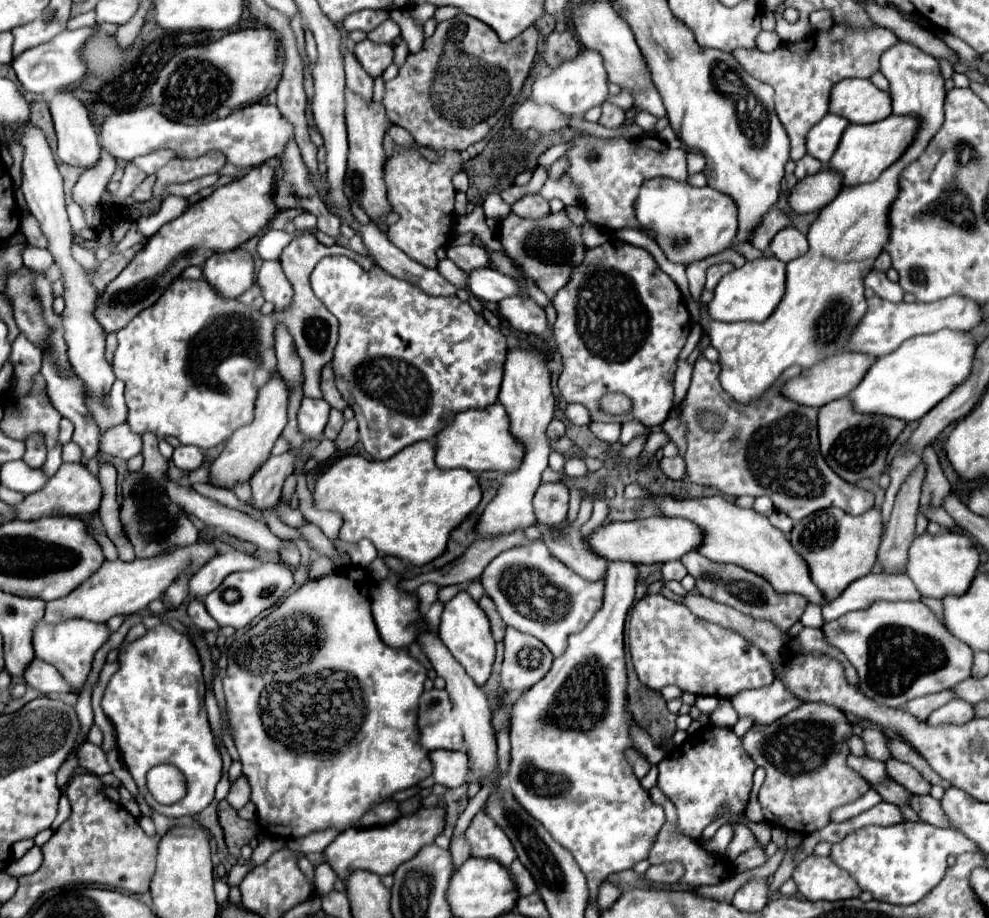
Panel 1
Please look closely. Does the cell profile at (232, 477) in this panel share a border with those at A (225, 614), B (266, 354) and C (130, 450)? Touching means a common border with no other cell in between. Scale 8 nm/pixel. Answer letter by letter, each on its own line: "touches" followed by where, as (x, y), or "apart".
A: apart
B: touches (253, 409)
C: apart

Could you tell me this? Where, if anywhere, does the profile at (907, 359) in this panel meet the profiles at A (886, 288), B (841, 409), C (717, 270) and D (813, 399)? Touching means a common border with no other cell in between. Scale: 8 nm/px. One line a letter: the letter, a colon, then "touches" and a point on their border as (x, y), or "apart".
A: apart
B: touches (876, 413)
C: apart
D: touches (863, 377)

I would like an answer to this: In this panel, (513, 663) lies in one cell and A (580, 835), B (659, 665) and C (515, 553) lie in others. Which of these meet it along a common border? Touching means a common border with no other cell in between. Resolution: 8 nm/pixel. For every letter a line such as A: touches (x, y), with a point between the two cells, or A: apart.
A: touches (542, 676)
B: apart
C: touches (534, 637)

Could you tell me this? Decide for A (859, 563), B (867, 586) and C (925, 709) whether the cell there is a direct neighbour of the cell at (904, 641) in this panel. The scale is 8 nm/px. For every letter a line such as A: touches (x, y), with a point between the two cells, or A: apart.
A: apart
B: touches (871, 605)
C: touches (926, 695)

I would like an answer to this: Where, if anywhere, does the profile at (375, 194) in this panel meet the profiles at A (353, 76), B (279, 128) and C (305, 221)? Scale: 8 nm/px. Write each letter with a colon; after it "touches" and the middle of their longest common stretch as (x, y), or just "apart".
A: touches (358, 96)
B: apart
C: apart

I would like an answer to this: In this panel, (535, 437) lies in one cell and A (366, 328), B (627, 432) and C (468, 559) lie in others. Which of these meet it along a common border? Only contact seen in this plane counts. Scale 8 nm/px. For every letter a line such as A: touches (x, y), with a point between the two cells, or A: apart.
A: touches (502, 376)
B: apart
C: touches (501, 535)

